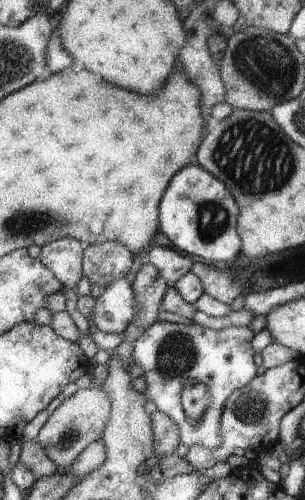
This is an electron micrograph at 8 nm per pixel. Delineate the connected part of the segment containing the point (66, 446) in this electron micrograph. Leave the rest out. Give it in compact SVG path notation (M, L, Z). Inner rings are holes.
M81 388L71 397L68 397L44 423L36 440L47 452L49 459L52 459L57 468L59 466L68 468L94 441L103 436L104 429L107 427L112 411L112 402L109 393L101 388Z

